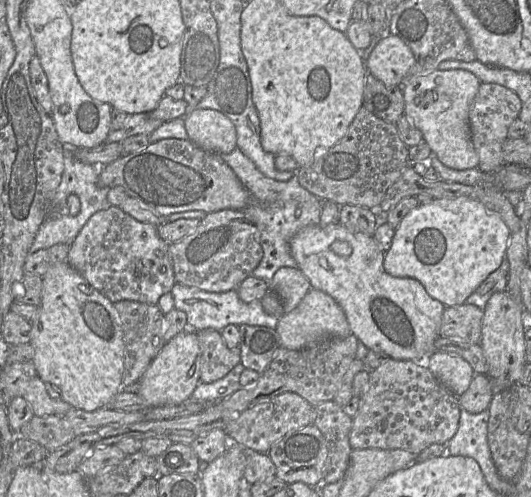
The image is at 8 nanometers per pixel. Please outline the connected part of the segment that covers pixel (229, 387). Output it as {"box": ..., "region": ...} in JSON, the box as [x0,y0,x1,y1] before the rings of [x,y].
{"box":[189,363,245,402],"region":[[[238,363],[222,379],[212,383],[199,382],[189,400],[217,402],[228,398],[242,388],[240,385],[240,376],[244,369],[245,367],[241,363]]]}

